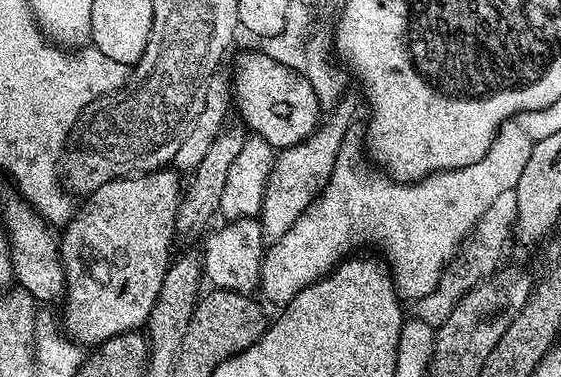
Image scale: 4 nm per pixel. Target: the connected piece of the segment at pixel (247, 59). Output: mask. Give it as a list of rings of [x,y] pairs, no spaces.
[[[261,50],[248,52],[236,64],[236,80],[234,76],[234,108],[240,111],[243,123],[257,136],[261,136],[274,150],[292,147],[307,139],[322,119],[322,111],[310,83],[294,69],[277,64]]]

